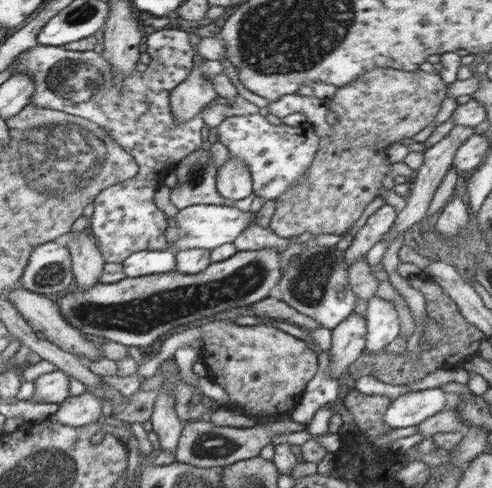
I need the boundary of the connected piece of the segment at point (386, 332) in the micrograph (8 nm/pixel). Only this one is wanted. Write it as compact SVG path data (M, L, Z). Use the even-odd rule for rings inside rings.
M372 296L366 308L366 348L370 354L383 353L383 349L399 335L400 320L392 302Z

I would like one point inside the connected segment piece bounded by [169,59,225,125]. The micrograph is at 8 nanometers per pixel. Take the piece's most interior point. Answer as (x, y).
(189, 98)

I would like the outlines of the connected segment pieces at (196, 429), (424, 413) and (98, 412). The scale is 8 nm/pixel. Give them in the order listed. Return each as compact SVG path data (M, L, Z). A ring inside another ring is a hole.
M206 418L191 420L185 422L180 434L176 460L200 468L221 467L224 470L232 463L258 456L264 446L271 444L270 437L272 437L272 434L300 432L300 430L306 428L306 424L297 423L294 420L283 422L282 420L275 419L270 424L258 422L253 427L248 428L214 426Z
M442 388L406 393L391 402L384 413L384 422L392 429L419 425L444 409L445 393Z
M84 393L64 400L53 414L59 423L68 426L84 426L102 420L103 400Z

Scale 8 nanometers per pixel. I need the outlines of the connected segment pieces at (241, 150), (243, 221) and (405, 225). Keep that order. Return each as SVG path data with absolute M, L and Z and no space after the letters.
M260 113L230 116L218 126L218 141L230 151L229 160L242 160L249 165L253 193L266 201L277 201L280 195L305 184L305 177L315 160L320 138L307 121L298 127L285 124L274 126Z
M194 204L179 210L176 218L176 239L170 243L168 250L178 253L191 249L212 251L222 244L233 243L236 237L250 225L256 222L256 213L243 212L231 204L224 206L213 204Z
M455 125L453 130L445 136L443 140L440 140L438 144L427 148L424 152L424 164L418 169L411 180L411 189L406 197L406 207L397 214L396 220L392 225L392 228L383 235L381 240L384 240L388 246L402 234L407 234L407 231L414 226L416 222L422 221L427 216L428 207L433 200L436 190L439 185L445 180L446 174L453 168L453 159L457 149L474 134L474 131L466 126Z

